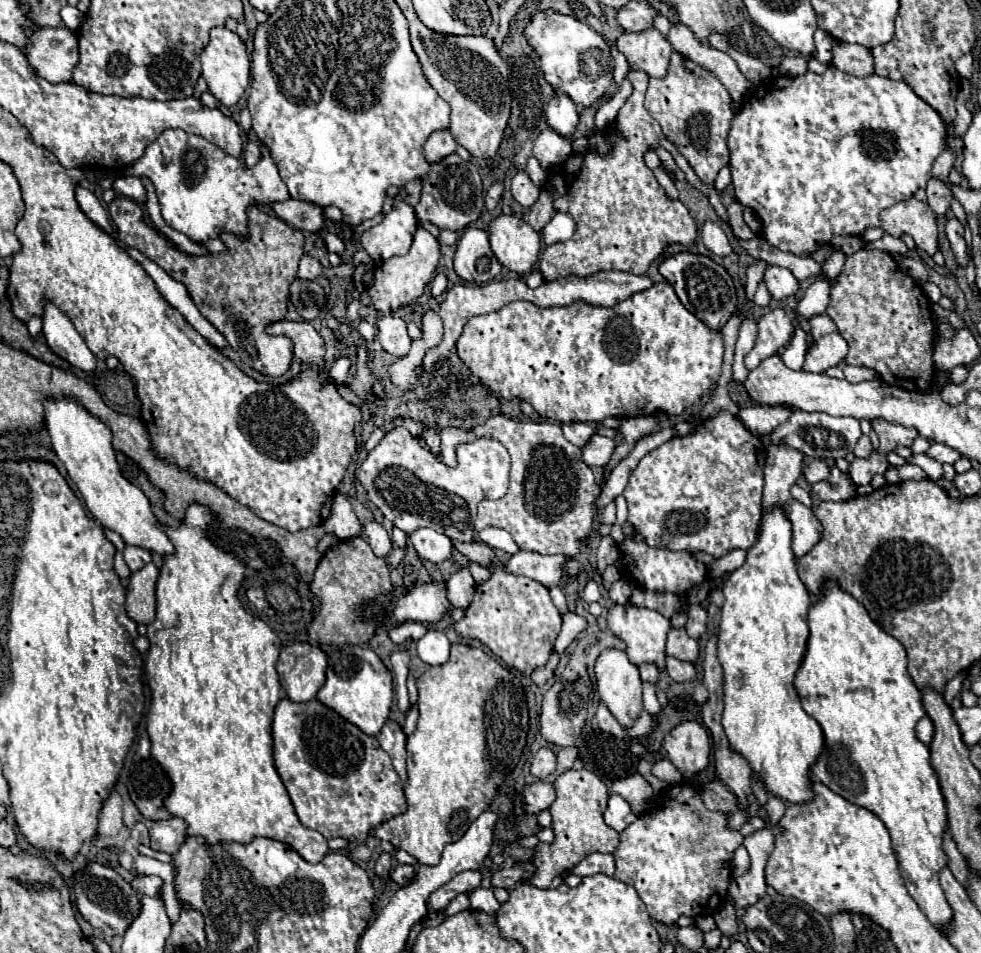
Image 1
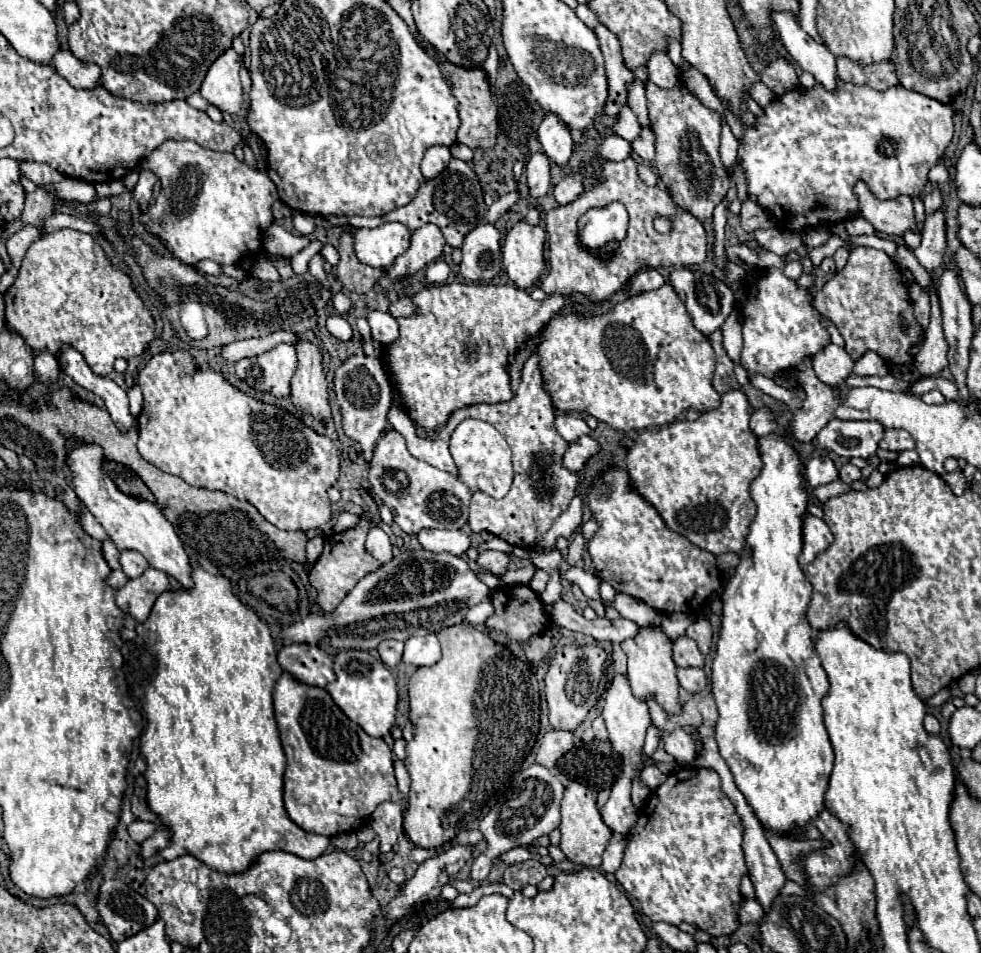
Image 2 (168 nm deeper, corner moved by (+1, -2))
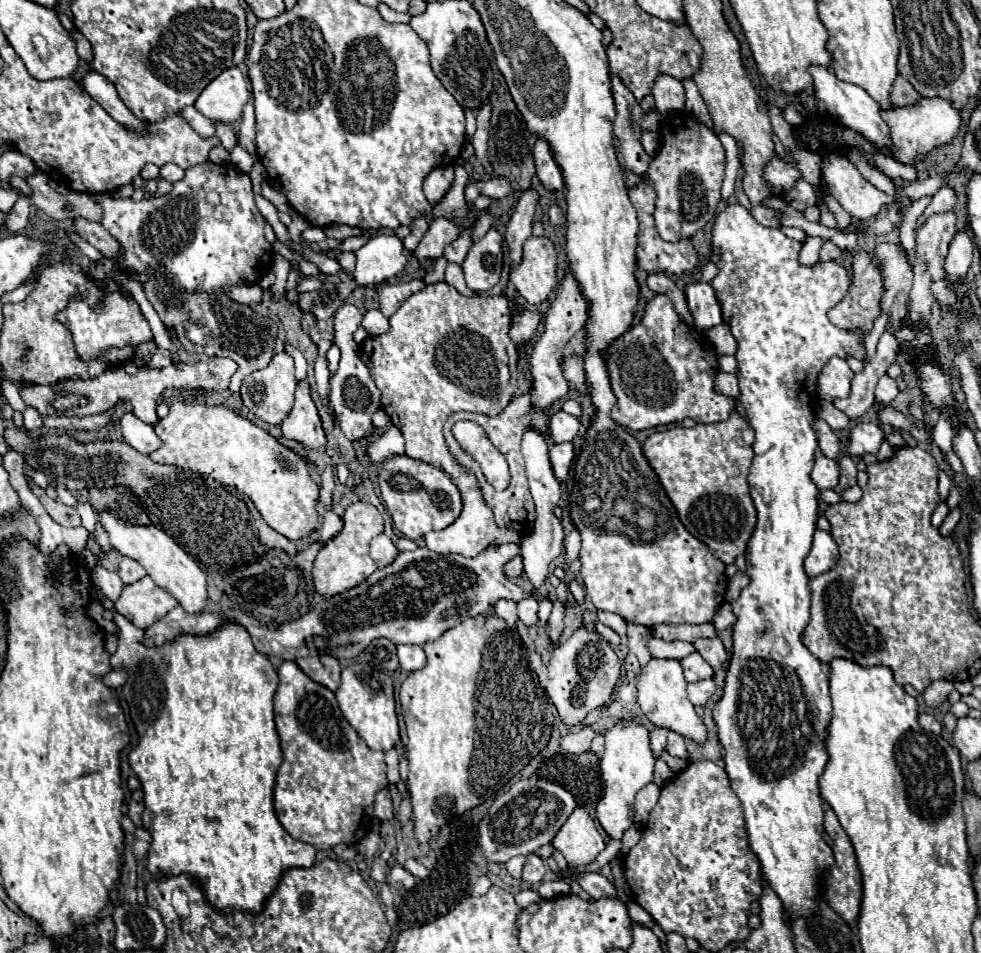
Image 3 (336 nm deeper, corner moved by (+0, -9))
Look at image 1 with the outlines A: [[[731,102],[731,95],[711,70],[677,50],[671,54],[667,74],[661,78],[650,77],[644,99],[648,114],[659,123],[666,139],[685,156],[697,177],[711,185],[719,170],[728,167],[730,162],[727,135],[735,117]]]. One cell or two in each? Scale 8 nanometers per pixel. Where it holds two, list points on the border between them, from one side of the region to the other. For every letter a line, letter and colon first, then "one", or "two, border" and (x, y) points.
A: one

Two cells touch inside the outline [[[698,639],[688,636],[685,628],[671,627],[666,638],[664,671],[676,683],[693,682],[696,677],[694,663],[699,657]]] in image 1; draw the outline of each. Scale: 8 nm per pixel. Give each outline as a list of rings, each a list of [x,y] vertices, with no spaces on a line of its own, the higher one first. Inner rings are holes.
[[[671,627],[667,633],[665,653],[668,656],[695,663],[699,657],[699,648],[698,639],[688,636],[684,627]]]
[[[668,655],[665,658],[664,671],[676,683],[693,682],[696,677],[694,663],[684,662],[684,660],[678,660],[678,658]]]

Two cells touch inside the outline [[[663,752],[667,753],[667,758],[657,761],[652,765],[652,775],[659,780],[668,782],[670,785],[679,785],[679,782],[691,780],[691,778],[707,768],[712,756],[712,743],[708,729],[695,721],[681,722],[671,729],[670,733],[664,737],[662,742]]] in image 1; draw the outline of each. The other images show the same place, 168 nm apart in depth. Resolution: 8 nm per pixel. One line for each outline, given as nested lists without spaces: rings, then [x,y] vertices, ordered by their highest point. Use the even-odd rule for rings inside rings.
[[[695,721],[681,722],[671,729],[662,742],[663,752],[683,774],[685,780],[707,768],[712,756],[708,729]]]
[[[669,757],[663,758],[652,765],[651,772],[656,778],[668,782],[670,785],[679,785],[679,782],[685,780],[683,774],[681,774],[676,766],[671,763]]]

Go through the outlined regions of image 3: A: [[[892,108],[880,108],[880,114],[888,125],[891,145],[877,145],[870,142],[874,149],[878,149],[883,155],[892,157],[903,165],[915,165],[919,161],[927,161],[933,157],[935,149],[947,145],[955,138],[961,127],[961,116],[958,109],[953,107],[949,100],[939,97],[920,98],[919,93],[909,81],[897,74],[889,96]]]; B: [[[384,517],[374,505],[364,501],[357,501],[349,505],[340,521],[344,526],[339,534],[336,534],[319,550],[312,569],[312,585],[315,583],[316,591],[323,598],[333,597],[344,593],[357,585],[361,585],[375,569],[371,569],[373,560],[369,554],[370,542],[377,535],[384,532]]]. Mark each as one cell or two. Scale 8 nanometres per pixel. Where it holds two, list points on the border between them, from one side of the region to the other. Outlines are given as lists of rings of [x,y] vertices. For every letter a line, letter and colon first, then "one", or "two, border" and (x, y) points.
A: two, border (919, 98), (910, 104), (892, 108)
B: one

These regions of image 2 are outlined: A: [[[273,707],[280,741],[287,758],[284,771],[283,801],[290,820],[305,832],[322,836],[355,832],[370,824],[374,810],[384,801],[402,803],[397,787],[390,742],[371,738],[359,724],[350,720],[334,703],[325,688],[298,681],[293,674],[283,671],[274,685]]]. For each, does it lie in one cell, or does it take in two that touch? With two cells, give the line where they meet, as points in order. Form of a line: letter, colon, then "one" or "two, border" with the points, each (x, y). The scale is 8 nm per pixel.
A: one

